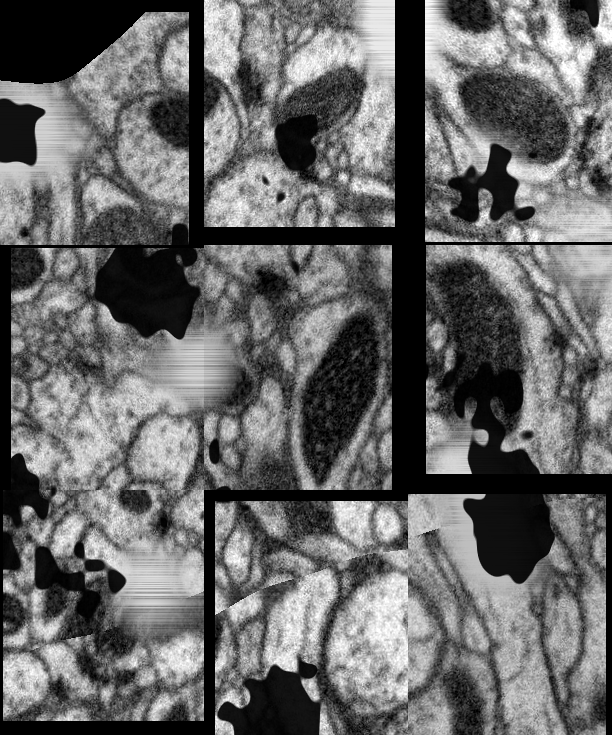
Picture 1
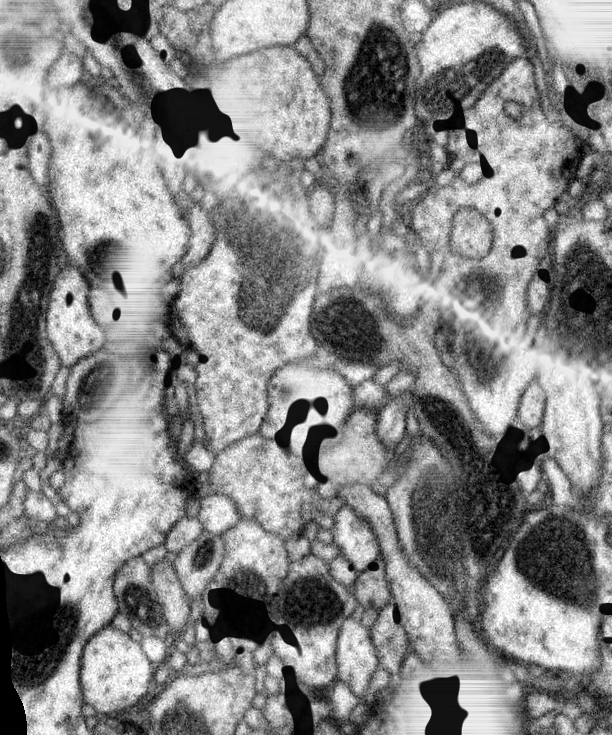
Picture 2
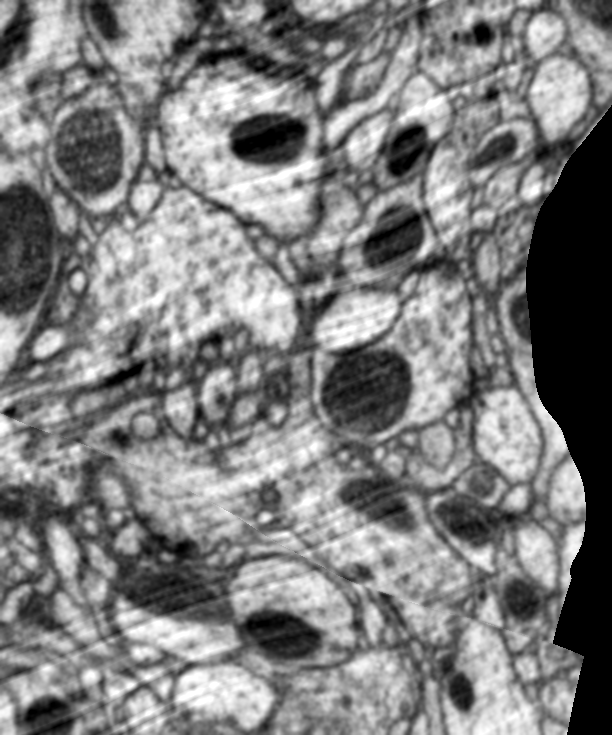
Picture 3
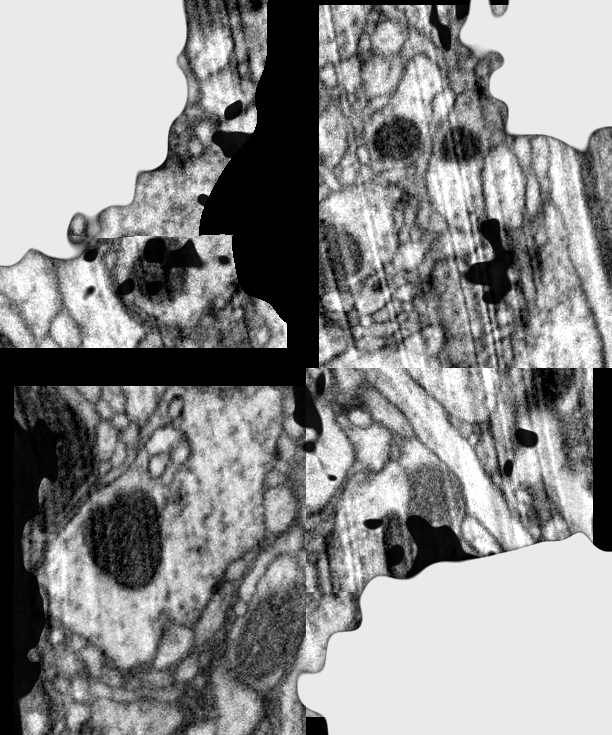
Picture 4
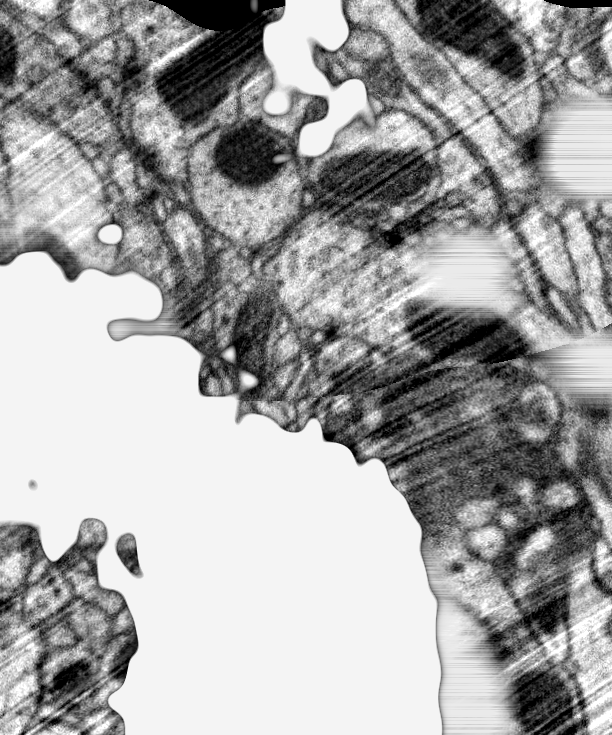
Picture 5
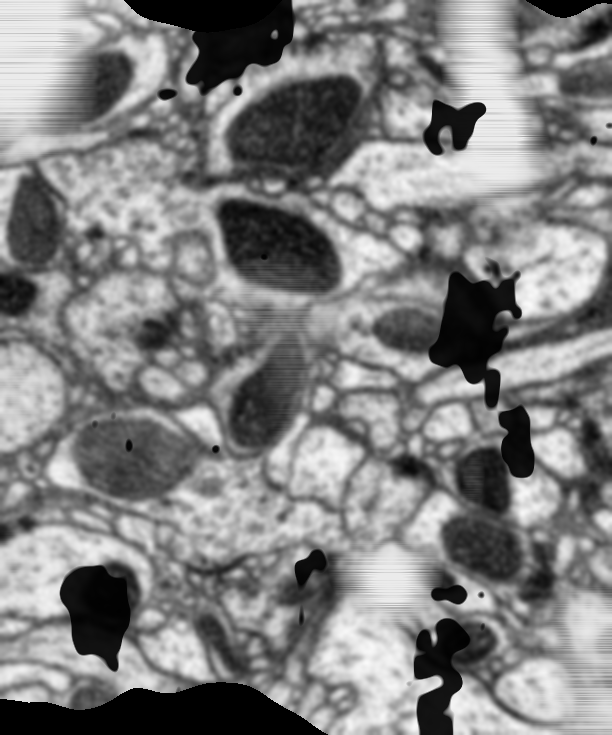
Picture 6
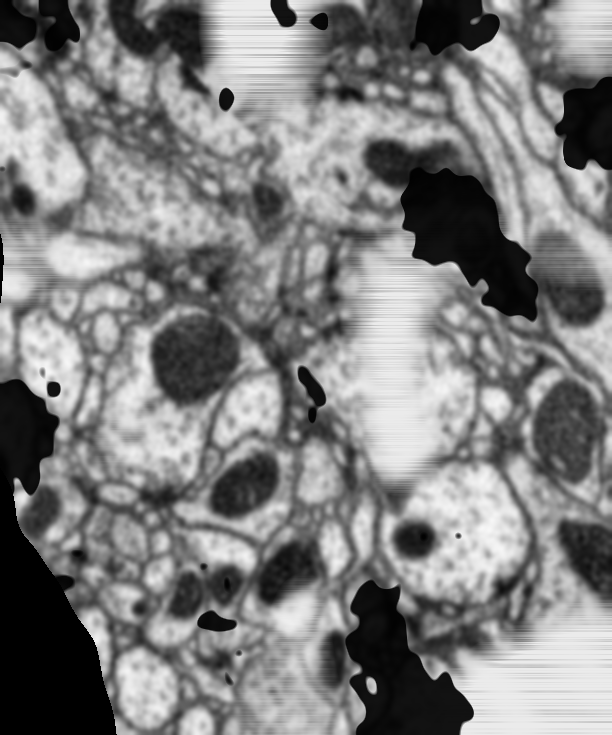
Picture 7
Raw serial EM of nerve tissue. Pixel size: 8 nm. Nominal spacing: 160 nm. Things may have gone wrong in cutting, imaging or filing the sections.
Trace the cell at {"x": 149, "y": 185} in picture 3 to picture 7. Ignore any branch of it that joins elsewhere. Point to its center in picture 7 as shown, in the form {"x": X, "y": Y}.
{"x": 496, "y": 400}

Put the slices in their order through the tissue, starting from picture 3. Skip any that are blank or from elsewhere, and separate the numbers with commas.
3, 7, 5, 1, 6, 2, 4

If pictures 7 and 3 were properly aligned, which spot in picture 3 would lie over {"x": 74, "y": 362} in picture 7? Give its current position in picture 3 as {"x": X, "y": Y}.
{"x": 474, "y": 435}

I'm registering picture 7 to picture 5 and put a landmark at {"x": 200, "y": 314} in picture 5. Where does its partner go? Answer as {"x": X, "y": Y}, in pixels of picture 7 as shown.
{"x": 214, "y": 225}

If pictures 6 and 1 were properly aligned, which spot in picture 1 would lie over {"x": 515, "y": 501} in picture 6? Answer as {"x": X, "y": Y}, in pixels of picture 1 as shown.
{"x": 182, "y": 643}

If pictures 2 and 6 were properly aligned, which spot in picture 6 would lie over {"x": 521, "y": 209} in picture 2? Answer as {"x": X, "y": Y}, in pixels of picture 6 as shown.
{"x": 190, "y": 175}

